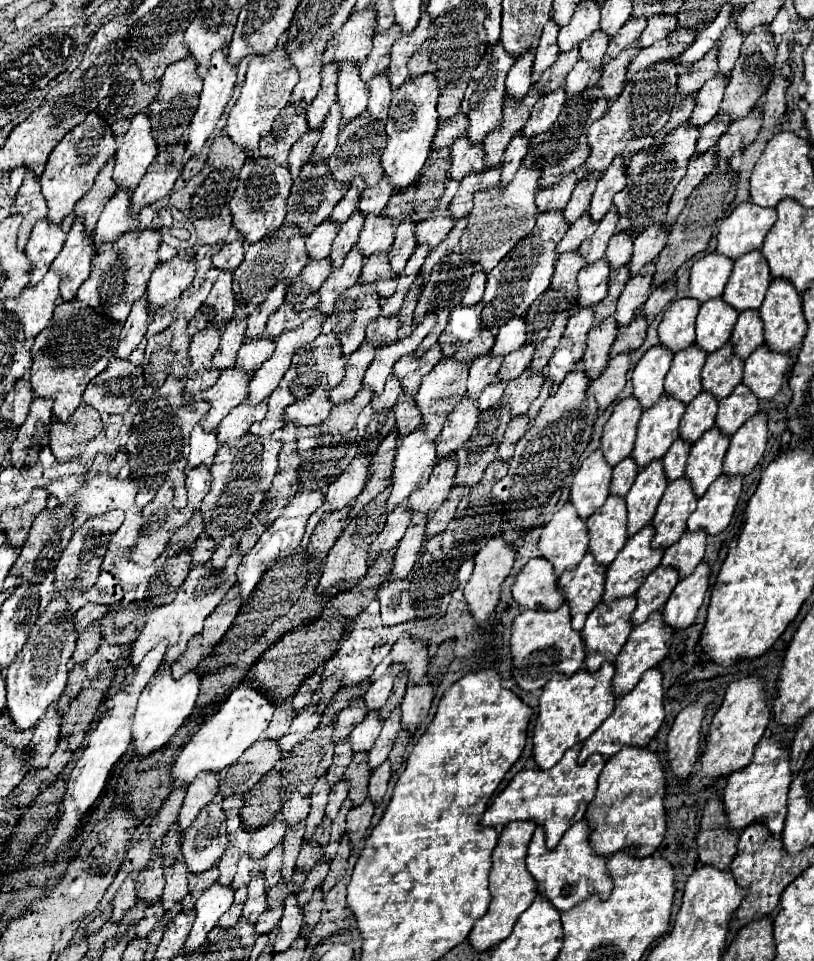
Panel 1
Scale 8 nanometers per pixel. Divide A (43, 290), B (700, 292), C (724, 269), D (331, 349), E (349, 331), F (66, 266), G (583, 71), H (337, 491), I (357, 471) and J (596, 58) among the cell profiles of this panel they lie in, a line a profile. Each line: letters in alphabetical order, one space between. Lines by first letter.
A
B C
D
E
F
G
H I
J

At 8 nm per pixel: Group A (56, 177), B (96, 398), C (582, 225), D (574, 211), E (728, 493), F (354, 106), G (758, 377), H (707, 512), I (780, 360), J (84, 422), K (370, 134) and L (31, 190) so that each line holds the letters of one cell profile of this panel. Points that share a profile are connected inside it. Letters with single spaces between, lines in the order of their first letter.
A
B
C
D
E H
F
G I
J
K
L

